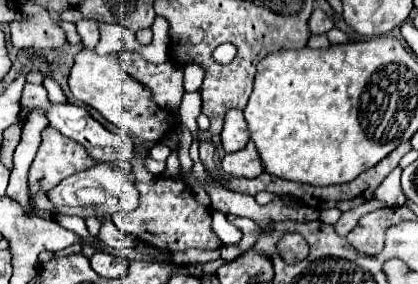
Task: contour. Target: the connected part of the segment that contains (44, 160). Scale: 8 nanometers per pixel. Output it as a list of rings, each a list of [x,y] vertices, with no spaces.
[[[47,126],[41,132],[41,144],[37,150],[37,156],[29,168],[29,176],[27,176],[27,188],[29,188],[29,210],[25,210],[27,216],[39,216],[37,208],[33,206],[33,198],[43,192],[45,196],[49,194],[49,190],[53,190],[63,178],[79,172],[79,170],[87,170],[91,166],[95,166],[97,162],[87,154],[87,150],[83,150],[83,146],[79,146],[77,142],[71,142],[71,138],[63,138],[63,134],[57,134],[57,130],[51,130],[51,126]]]

